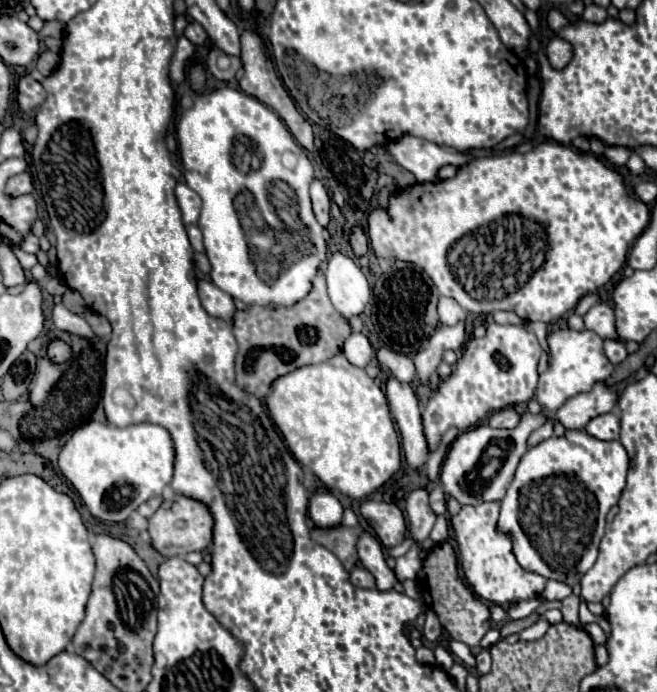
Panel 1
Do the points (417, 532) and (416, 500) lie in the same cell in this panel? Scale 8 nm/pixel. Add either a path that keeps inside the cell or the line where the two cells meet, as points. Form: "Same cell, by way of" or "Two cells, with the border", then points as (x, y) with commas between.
Same cell, by way of (415, 516)

